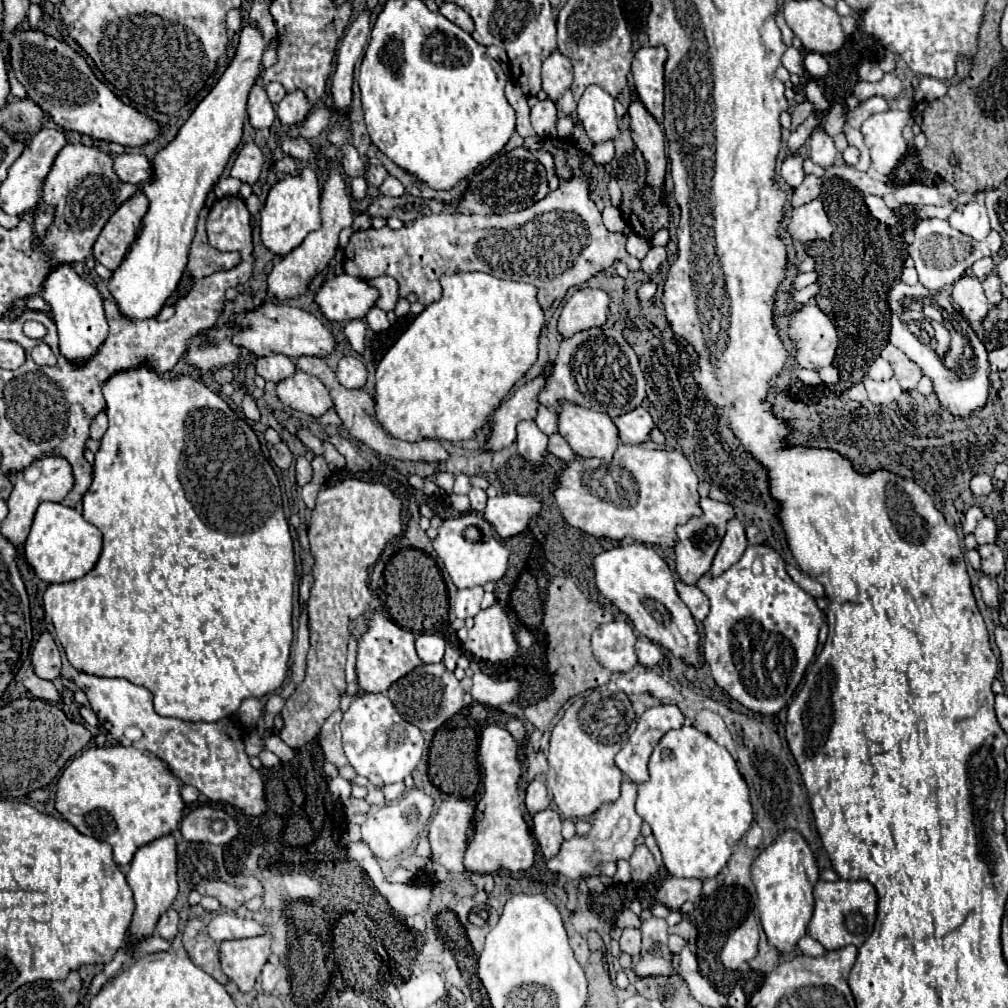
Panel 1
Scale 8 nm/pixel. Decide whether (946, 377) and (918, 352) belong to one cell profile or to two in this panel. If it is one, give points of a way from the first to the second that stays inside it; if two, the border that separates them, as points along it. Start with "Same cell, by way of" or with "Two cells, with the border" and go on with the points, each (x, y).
Same cell, by way of (930, 364)

